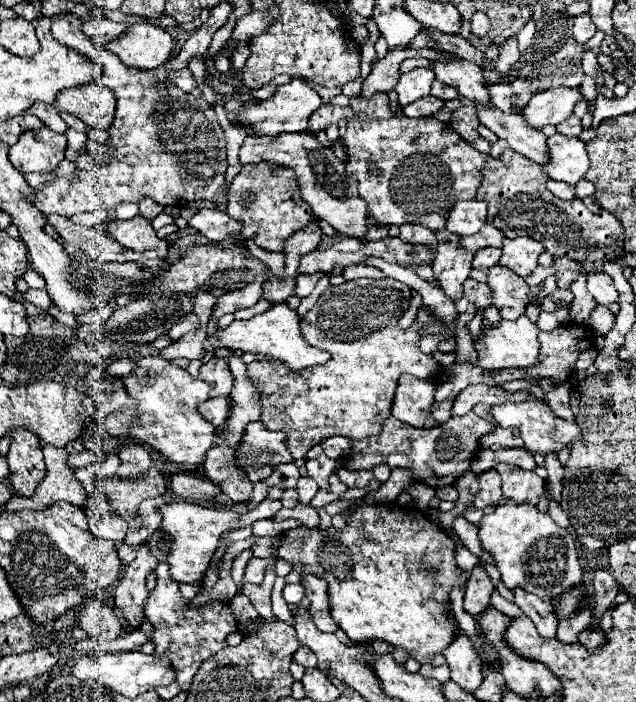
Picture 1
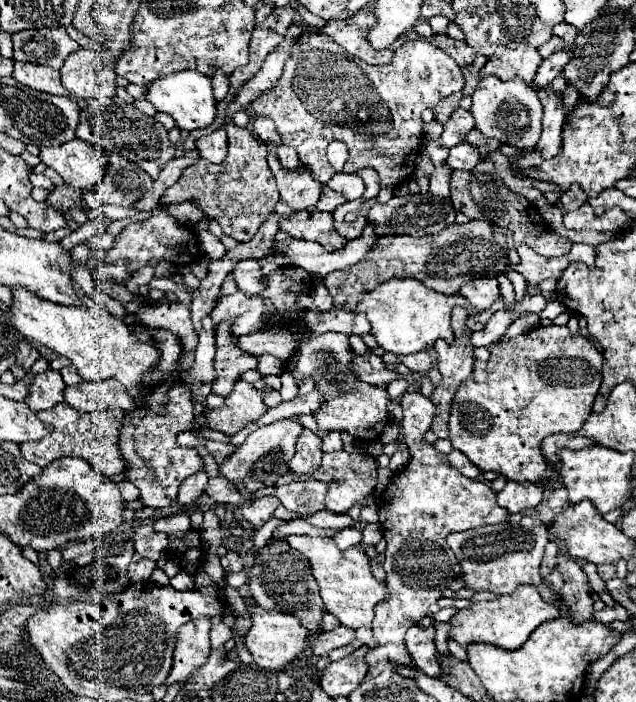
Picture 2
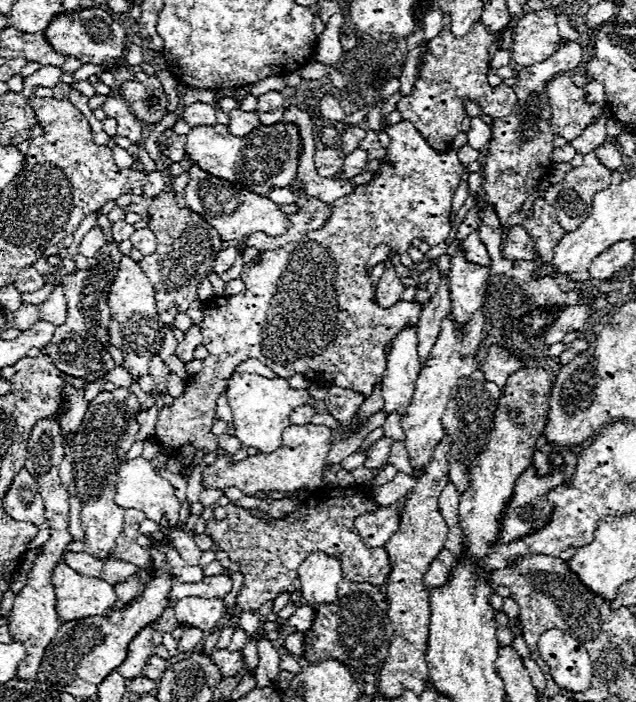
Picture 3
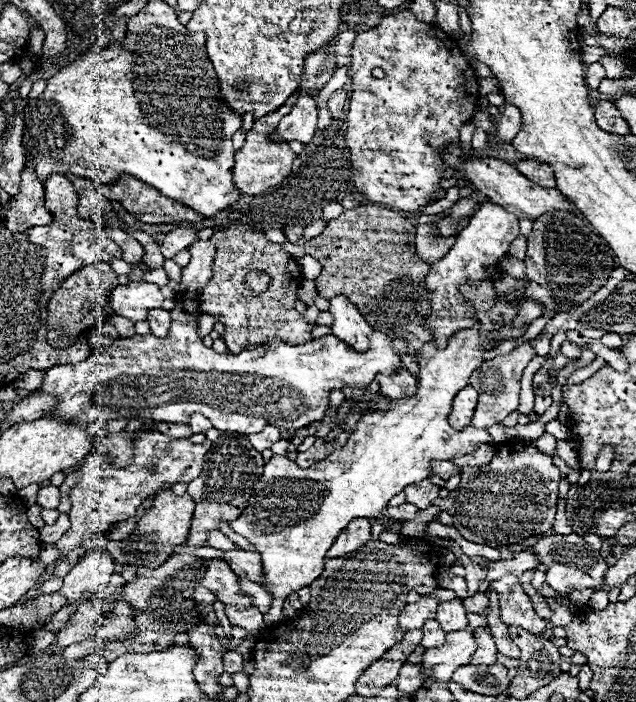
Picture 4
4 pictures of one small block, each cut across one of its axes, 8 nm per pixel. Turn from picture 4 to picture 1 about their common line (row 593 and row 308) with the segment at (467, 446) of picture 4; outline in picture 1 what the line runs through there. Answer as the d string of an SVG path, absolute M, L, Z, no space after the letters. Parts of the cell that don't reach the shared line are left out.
M286 302L274 304L266 312L258 314L250 320L234 320L228 328L218 330L204 344L206 352L212 352L216 348L230 348L230 350L242 350L242 352L250 352L250 354L272 356L274 360L286 364L290 370L302 370L302 368L308 368L314 364L324 364L330 360L330 352L318 350L306 342L306 338L300 332L300 316Z

